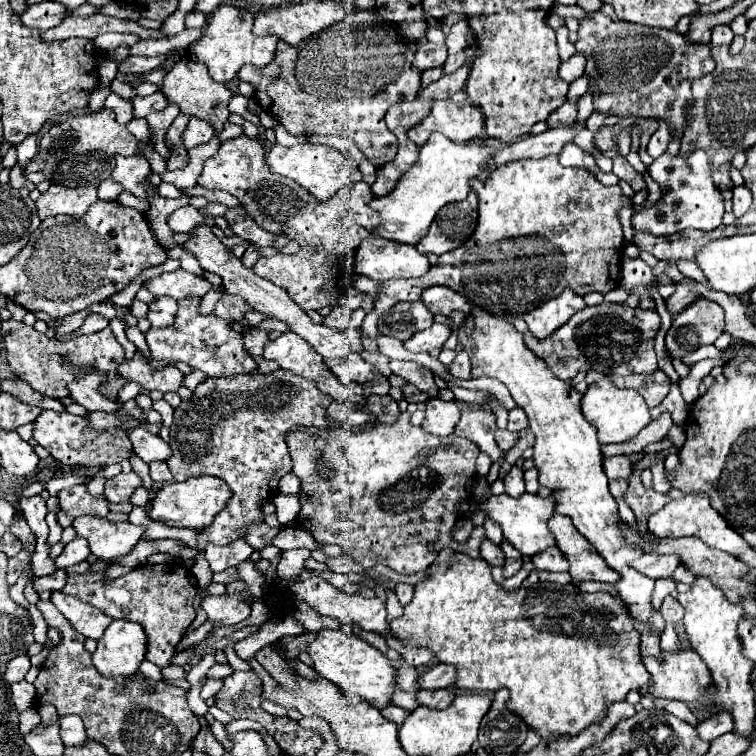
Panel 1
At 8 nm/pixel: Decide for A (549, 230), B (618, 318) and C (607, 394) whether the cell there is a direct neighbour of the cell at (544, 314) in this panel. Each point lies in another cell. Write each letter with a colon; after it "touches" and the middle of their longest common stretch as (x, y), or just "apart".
A: touches (554, 298)
B: touches (553, 331)
C: apart

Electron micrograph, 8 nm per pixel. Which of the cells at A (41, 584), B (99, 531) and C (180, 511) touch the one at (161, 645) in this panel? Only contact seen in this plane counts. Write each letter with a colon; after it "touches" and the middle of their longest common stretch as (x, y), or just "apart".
A: touches (65, 582)
B: touches (104, 560)
C: apart

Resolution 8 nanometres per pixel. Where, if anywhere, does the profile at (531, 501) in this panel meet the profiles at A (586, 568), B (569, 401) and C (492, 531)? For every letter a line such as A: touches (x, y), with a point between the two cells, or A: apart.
A: touches (551, 531)
B: touches (556, 503)
C: touches (498, 524)

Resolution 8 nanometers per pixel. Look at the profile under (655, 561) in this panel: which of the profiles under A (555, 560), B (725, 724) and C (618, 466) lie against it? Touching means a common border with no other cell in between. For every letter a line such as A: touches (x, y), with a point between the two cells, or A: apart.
A: apart
B: apart
C: apart

